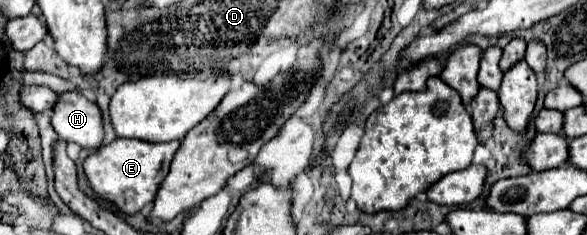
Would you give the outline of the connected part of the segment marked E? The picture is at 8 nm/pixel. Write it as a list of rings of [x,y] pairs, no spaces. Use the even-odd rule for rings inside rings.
[[[115,139],[109,145],[95,149],[85,159],[83,167],[89,177],[91,187],[107,203],[113,203],[119,211],[131,215],[131,213],[141,211],[147,203],[155,199],[157,189],[161,181],[165,179],[177,149],[179,149],[179,141],[147,143],[147,141],[137,141],[137,139]]]

